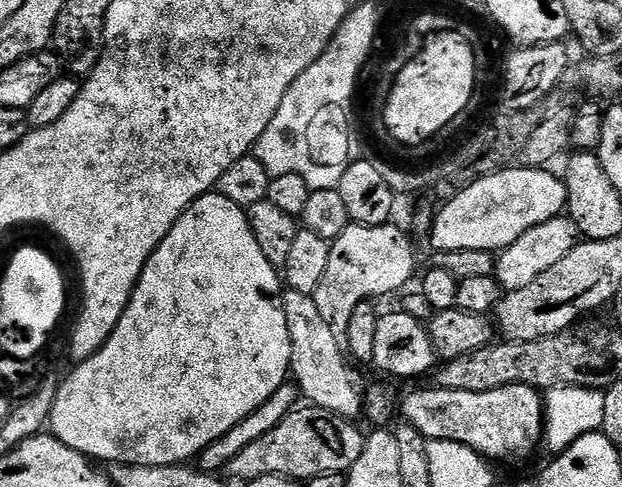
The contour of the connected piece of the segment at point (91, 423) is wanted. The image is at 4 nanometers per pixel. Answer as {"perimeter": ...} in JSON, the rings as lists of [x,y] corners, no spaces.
{"perimeter":[[[213,191],[199,197],[180,216],[178,223],[170,227],[170,235],[166,235],[166,239],[158,243],[154,255],[150,255],[134,287],[130,303],[122,319],[118,319],[118,327],[114,327],[110,339],[106,339],[104,346],[93,357],[77,366],[62,382],[54,399],[50,432],[62,439],[62,443],[74,447],[85,457],[97,462],[112,461],[116,465],[182,465],[199,458],[200,452],[210,447],[210,443],[222,439],[222,435],[242,423],[246,415],[258,411],[258,407],[262,407],[262,403],[266,403],[266,399],[270,399],[274,391],[286,384],[291,368],[292,344],[290,331],[286,327],[281,274],[277,266],[272,265],[270,259],[266,259],[266,255],[262,255],[258,248],[258,239],[254,239],[245,206],[230,203],[230,199]]]}

